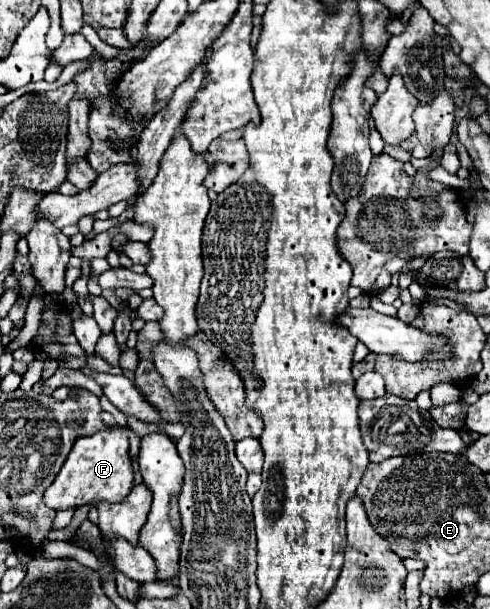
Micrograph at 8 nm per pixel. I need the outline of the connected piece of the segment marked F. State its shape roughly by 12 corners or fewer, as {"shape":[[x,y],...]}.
{"shape":[[128,427],[80,437],[44,503],[122,501]]}

